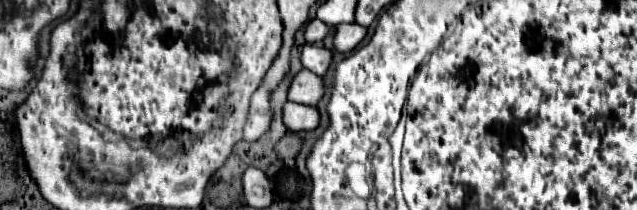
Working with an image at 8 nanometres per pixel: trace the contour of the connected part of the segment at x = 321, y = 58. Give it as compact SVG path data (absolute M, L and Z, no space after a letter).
M307 44L303 48L303 54L301 54L301 60L303 60L303 66L315 74L325 74L331 66L331 60L333 60L333 52L327 50L327 48L319 48L315 44Z

